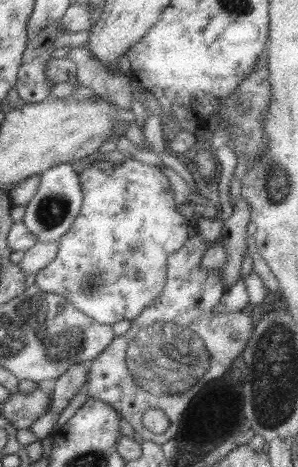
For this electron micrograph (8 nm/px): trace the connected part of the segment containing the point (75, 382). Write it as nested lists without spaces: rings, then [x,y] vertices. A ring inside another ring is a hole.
[[[87,362],[72,365],[66,373],[56,379],[47,409],[50,417],[56,417],[63,412],[70,400],[80,392],[80,388],[86,382],[88,368]]]

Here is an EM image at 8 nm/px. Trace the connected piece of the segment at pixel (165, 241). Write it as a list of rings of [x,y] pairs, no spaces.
[[[126,158],[114,162],[92,162],[79,174],[83,205],[69,232],[58,240],[56,258],[36,274],[35,283],[42,291],[66,297],[78,310],[102,324],[133,321],[150,306],[167,283],[168,257],[188,239],[188,220],[178,209],[168,177],[160,168]]]

